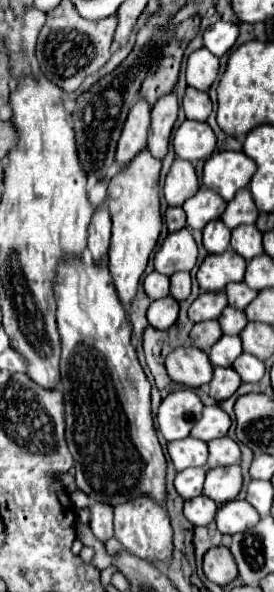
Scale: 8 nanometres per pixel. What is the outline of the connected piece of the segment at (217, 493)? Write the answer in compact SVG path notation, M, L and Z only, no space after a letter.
M228 465L228 467L216 467L206 473L204 483L204 495L216 501L218 505L228 503L236 499L242 487L242 473L240 465Z

